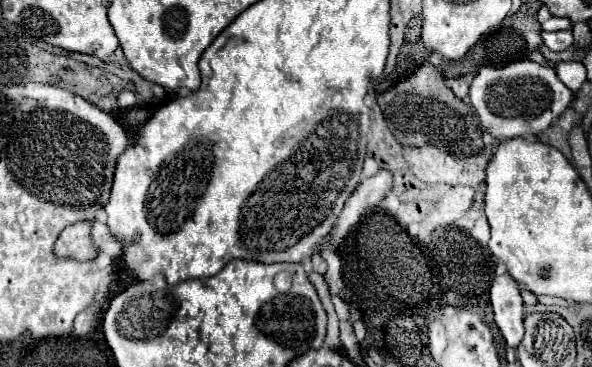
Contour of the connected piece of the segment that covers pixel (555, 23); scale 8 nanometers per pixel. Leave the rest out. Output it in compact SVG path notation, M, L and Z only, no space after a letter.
M552 16L550 20L546 20L544 24L545 31L560 31L560 30L568 30L568 28L572 28L572 22L568 20L568 18L558 18L558 16Z

